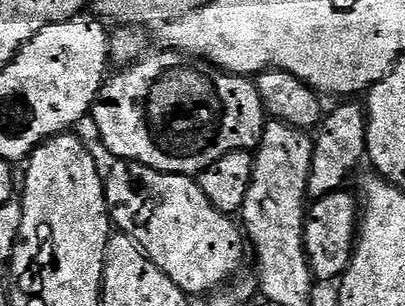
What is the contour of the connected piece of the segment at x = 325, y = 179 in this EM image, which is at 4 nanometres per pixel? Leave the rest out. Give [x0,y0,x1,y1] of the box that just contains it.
[308,104,368,198]

